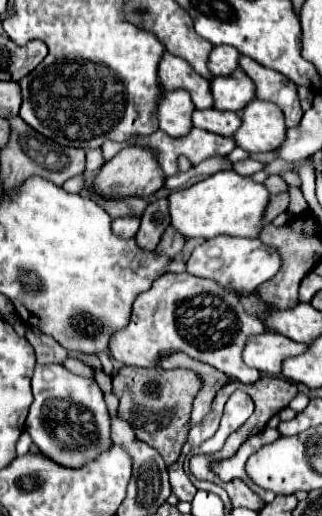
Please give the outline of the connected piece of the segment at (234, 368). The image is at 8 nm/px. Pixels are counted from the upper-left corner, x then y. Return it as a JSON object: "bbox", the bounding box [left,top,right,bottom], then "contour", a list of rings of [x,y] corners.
{"bbox":[110,272,262,384],"contour":[[[166,272],[154,280],[150,290],[136,298],[130,324],[112,334],[110,354],[126,366],[152,368],[164,354],[186,352],[188,356],[206,362],[228,376],[236,376],[244,384],[254,384],[260,378],[260,372],[242,364],[240,352],[246,338],[258,332],[262,332],[262,324],[258,324],[256,318],[248,318],[248,314],[240,310],[236,296],[228,294],[214,280],[196,278],[186,272]]]}

